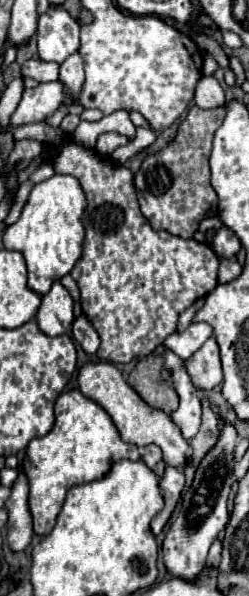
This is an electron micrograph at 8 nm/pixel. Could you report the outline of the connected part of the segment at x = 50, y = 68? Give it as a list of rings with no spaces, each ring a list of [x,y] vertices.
[[[28,59],[24,65],[20,65],[22,77],[30,77],[30,79],[36,79],[40,83],[56,81],[58,69],[60,69],[58,63],[46,63],[46,61],[40,61],[40,59]]]

